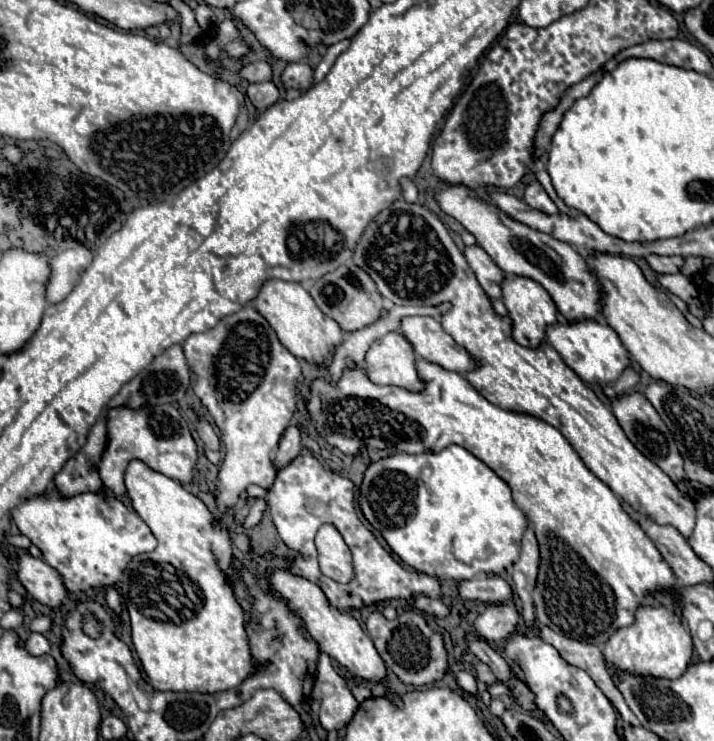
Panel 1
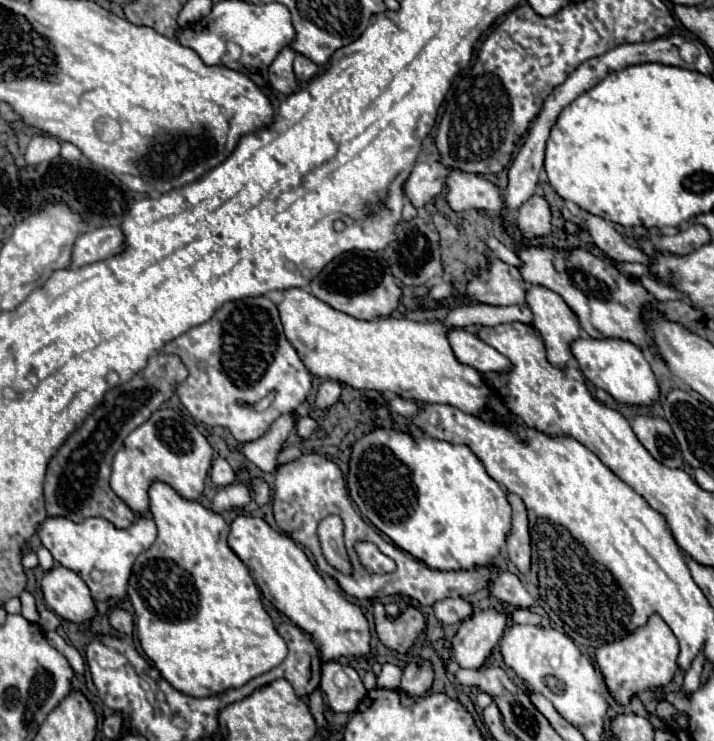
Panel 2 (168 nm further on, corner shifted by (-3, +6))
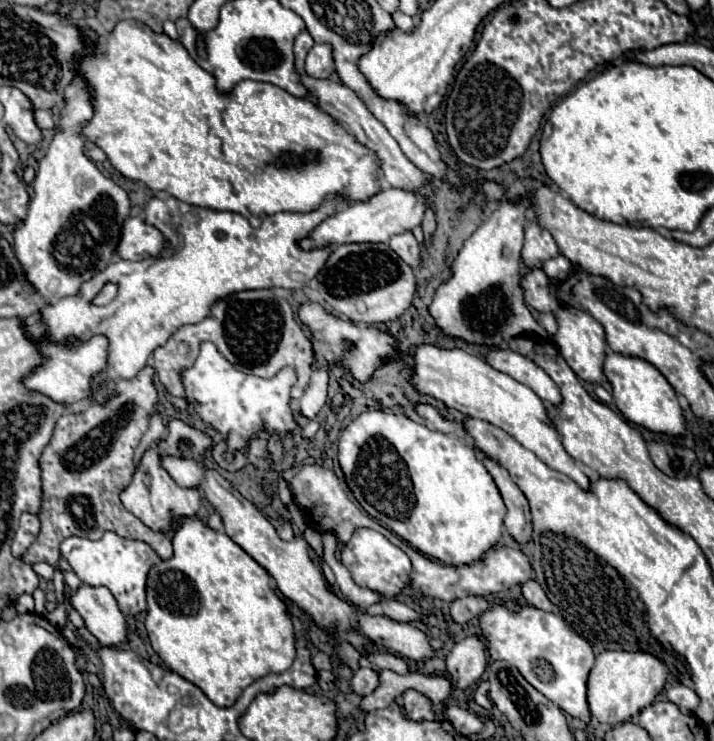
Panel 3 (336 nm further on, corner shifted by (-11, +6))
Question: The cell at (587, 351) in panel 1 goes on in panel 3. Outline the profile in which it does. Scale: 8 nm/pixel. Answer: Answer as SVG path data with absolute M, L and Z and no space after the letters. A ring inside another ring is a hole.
M609 353L605 361L605 375L613 387L615 405L629 423L641 425L653 433L663 433L669 437L685 435L685 417L677 395L669 381L651 363L637 357Z

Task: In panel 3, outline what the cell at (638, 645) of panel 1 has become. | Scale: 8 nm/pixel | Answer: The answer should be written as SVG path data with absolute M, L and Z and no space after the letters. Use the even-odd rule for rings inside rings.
M603 651L597 655L597 661L587 679L587 703L591 715L599 723L625 723L637 711L651 705L657 693L667 681L667 671L663 663L649 653L627 653L627 651Z

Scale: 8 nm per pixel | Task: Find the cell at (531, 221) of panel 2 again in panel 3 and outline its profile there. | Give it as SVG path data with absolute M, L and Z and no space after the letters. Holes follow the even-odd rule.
M529 221L525 229L525 243L521 249L521 259L529 269L541 269L543 261L553 259L559 255L557 243L553 241L551 233L541 229L537 221Z

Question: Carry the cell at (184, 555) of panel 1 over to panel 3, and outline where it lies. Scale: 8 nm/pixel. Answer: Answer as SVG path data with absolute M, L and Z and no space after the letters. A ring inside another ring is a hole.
M181 519L181 527L175 531L173 535L173 557L167 561L161 561L159 565L151 567L149 571L149 579L147 579L147 619L145 619L145 627L147 627L147 635L151 641L151 647L155 649L155 653L163 659L163 663L179 673L181 677L185 677L187 681L195 683L217 707L231 707L239 695L243 693L245 687L249 687L251 683L255 683L257 679L269 675L269 673L283 673L291 667L293 659L295 659L295 635L293 635L293 623L291 617L287 613L287 605L285 601L275 593L275 589L271 587L271 575L253 559L249 557L237 543L233 543L225 533L213 531L207 525L203 525L199 519Z

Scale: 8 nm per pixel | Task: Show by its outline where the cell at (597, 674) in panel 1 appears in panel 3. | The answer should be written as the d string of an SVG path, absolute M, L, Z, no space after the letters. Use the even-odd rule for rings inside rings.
M468 596L465 599L455 599L451 603L451 617L457 623L467 623L475 619L481 611L487 611L491 603L485 597Z

